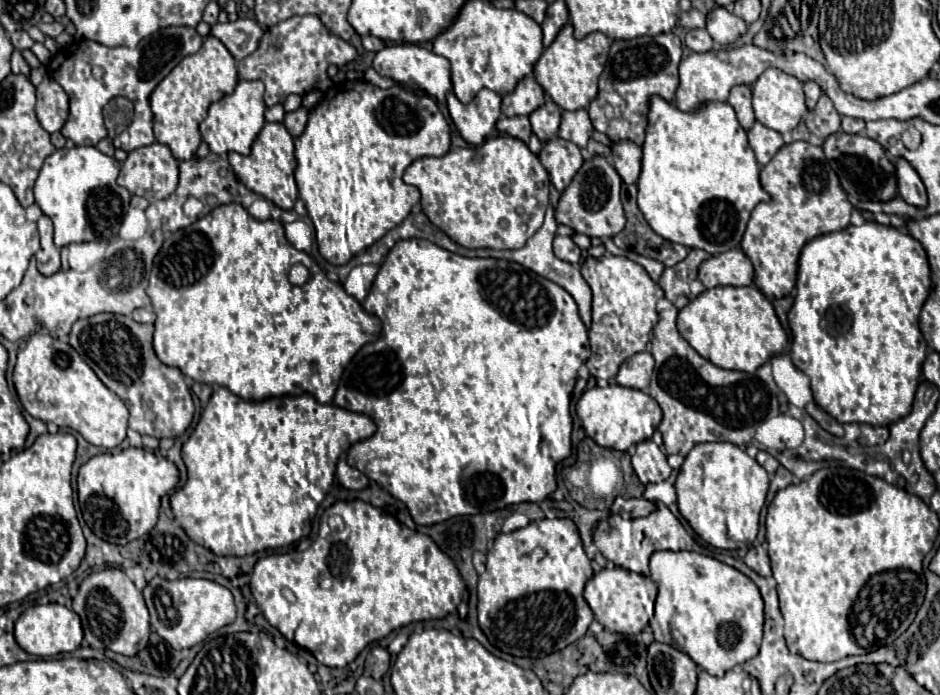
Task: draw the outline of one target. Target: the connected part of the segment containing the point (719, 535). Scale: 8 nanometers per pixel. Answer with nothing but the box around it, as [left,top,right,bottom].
[676,442,768,550]

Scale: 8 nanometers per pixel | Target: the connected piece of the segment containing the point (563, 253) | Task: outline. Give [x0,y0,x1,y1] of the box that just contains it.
[552,236,582,264]

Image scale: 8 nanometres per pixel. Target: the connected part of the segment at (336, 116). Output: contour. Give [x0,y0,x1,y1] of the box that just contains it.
[294,80,450,266]

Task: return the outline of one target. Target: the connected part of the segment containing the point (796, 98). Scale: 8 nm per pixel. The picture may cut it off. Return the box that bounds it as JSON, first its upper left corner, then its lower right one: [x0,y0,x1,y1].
[752,68,808,134]

